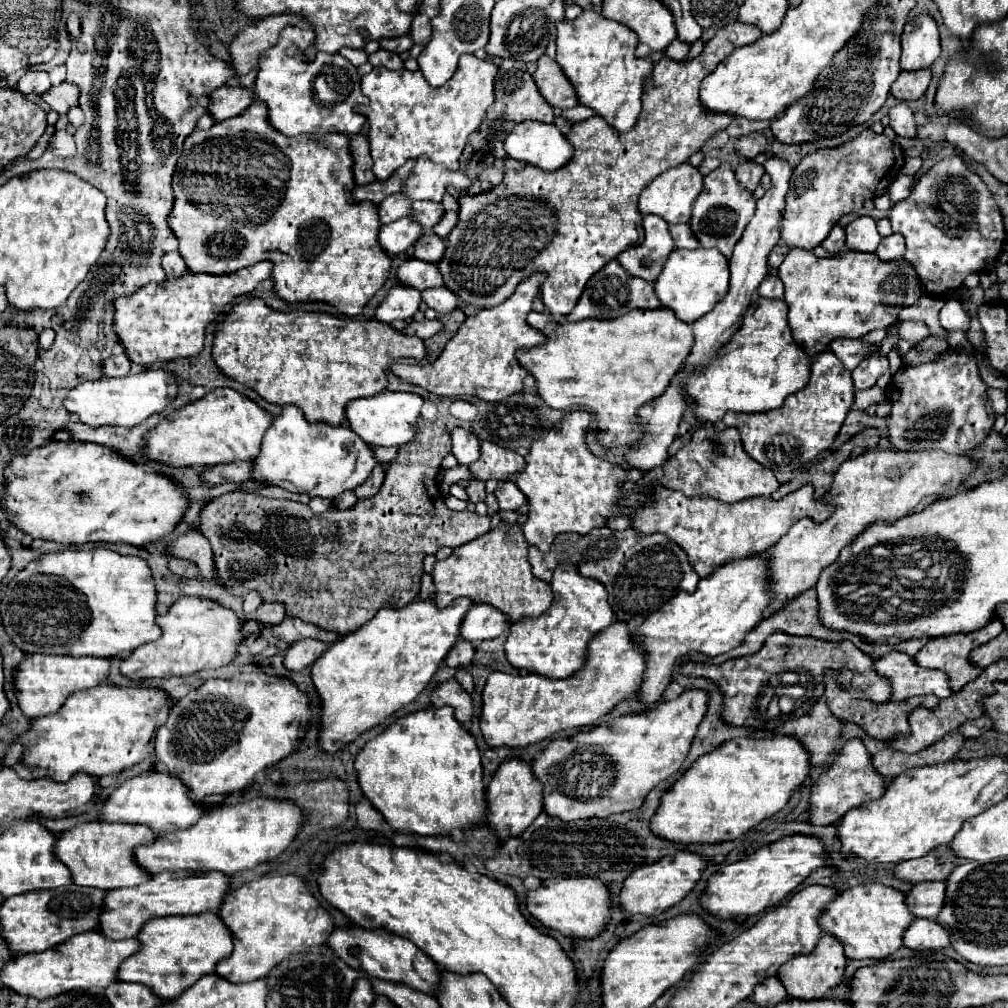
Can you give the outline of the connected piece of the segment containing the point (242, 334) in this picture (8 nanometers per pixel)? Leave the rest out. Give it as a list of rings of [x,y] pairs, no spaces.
[[[245,298],[215,326],[213,362],[231,380],[255,390],[271,404],[293,404],[303,410],[307,422],[327,422],[341,426],[345,420],[345,404],[353,398],[375,396],[387,386],[387,366],[399,358],[421,360],[425,356],[423,340],[395,332],[379,320],[347,320],[323,312],[275,312],[261,298]]]

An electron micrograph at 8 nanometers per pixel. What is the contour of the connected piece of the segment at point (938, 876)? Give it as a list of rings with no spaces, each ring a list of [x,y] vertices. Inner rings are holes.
[[[949,846],[935,848],[929,854],[917,858],[917,860],[905,860],[899,862],[893,868],[893,876],[901,882],[931,882],[931,880],[945,880],[949,872],[955,868],[955,854]]]

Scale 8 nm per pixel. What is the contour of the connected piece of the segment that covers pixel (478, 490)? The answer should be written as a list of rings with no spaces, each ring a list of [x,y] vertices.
[[[471,480],[465,488],[467,496],[469,496],[469,502],[471,504],[477,504],[477,502],[483,502],[485,500],[485,482],[479,482],[479,480]]]

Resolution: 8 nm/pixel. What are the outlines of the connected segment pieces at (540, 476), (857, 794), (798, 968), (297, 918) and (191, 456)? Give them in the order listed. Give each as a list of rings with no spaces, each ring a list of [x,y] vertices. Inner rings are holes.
[[[583,410],[569,412],[557,422],[549,434],[535,440],[525,462],[525,470],[517,476],[515,484],[527,498],[529,514],[523,524],[525,540],[547,552],[553,538],[561,532],[587,534],[593,528],[603,528],[605,520],[615,514],[629,514],[631,510],[619,506],[621,500],[619,484],[625,480],[625,470],[609,464],[607,460],[595,458],[585,446],[585,434],[589,426],[589,414]]]
[[[851,738],[837,754],[833,764],[829,766],[829,772],[821,774],[813,786],[811,786],[811,798],[809,798],[809,822],[815,826],[829,826],[835,824],[845,812],[851,808],[857,808],[865,802],[881,798],[885,792],[885,780],[873,770],[871,756],[867,754],[861,740]]]
[[[825,934],[817,946],[813,948],[811,954],[805,954],[805,956],[797,956],[797,958],[791,958],[789,962],[785,962],[779,972],[777,972],[777,978],[781,980],[781,984],[785,986],[787,990],[787,998],[797,998],[797,1000],[819,1000],[823,998],[831,988],[835,988],[841,978],[843,978],[843,972],[845,972],[845,954],[843,954],[843,944]]]
[[[261,876],[231,890],[217,912],[231,932],[233,952],[215,966],[227,982],[253,982],[265,978],[289,954],[299,954],[311,946],[325,944],[335,924],[325,908],[307,890],[305,880],[297,876]]]
[[[217,388],[207,392],[201,400],[189,402],[171,412],[145,436],[141,454],[149,460],[169,466],[215,466],[235,460],[253,460],[259,454],[259,446],[265,430],[273,418],[249,398],[231,388]]]

